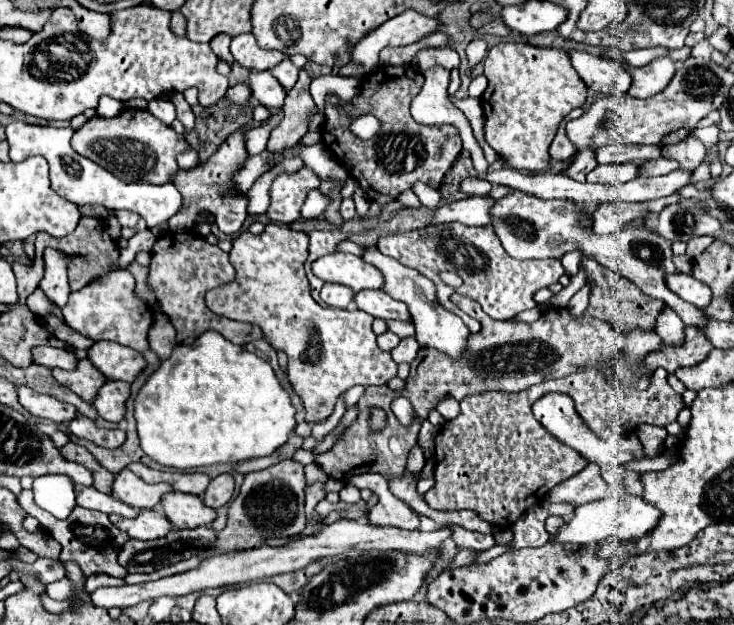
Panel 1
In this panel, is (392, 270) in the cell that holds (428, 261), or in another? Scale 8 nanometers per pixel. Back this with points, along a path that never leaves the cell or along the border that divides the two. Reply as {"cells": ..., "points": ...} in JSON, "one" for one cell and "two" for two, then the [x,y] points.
{"cells":"two","points":[[377,246],[381,253],[394,257],[399,263],[411,269],[416,269],[416,272],[431,279],[436,287],[437,300]]}

